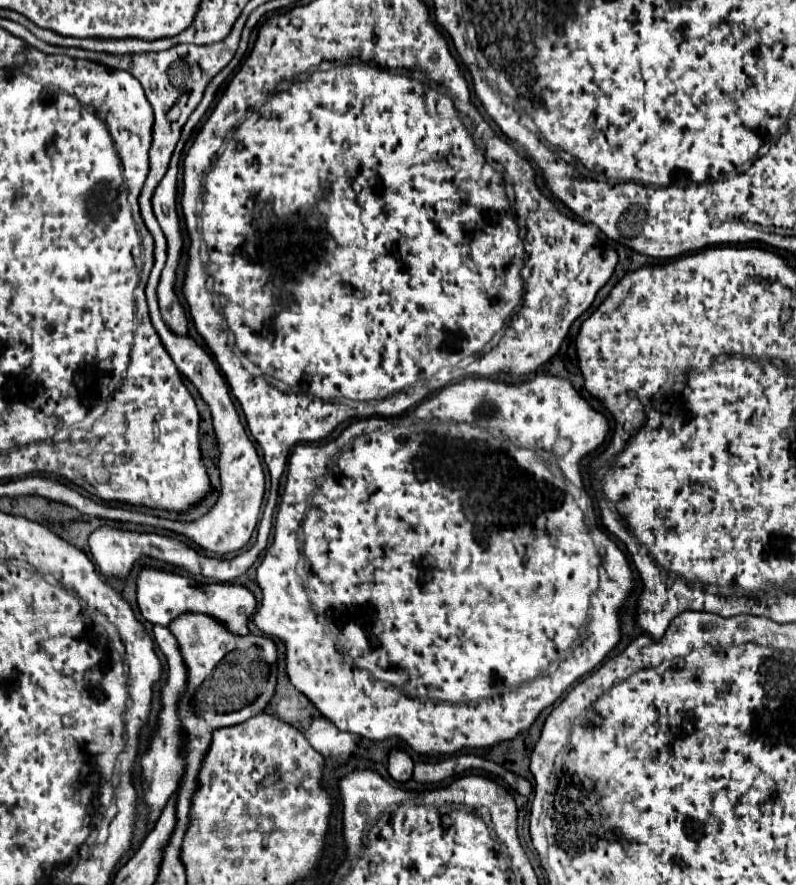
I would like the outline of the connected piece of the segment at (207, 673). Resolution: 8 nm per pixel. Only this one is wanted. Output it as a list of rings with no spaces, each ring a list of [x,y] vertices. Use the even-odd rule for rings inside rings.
[[[207,615],[177,617],[169,631],[177,639],[181,657],[187,667],[187,689],[177,701],[177,717],[185,733],[183,755],[187,765],[197,765],[207,753],[211,729],[243,723],[265,711],[275,691],[273,667],[277,663],[277,647],[269,637],[231,637],[217,621]]]

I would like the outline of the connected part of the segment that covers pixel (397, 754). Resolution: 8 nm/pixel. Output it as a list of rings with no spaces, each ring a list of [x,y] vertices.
[[[393,749],[389,755],[387,771],[397,783],[407,783],[413,777],[413,761],[405,751]]]

